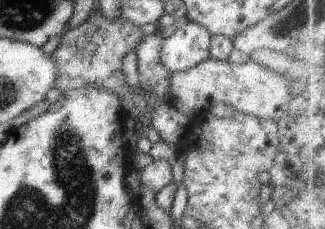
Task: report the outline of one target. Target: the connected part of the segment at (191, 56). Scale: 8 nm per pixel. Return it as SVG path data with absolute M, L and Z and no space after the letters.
M189 22L182 27L178 27L172 35L163 40L160 62L173 73L191 69L200 61L205 61L210 57L209 46L211 38L212 35L207 29L195 22Z

